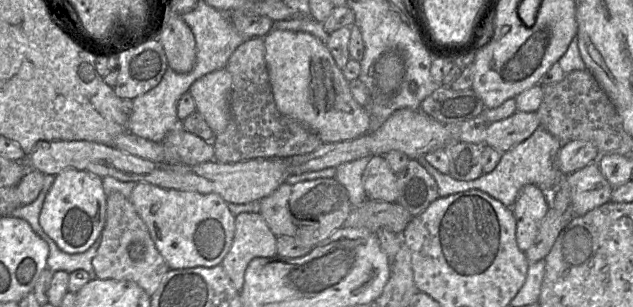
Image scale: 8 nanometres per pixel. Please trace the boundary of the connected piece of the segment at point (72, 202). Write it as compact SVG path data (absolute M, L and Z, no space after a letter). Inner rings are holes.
M77 169L64 170L55 176L46 195L39 223L62 251L83 253L101 236L106 221L106 199L101 177Z

